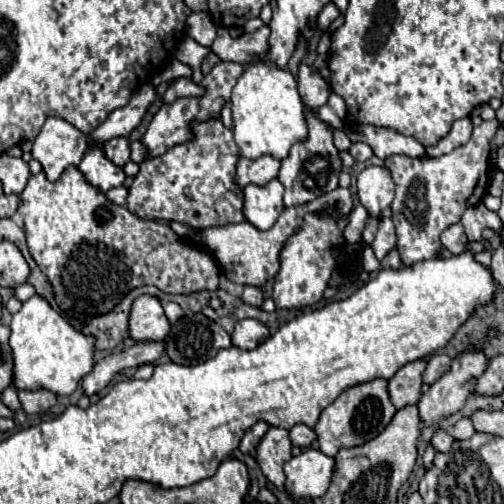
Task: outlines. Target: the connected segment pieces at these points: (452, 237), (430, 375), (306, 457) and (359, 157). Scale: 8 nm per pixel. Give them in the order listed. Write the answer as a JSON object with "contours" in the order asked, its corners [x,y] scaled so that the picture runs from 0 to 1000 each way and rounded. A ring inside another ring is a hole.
{"contours":[[[[915,444],[891,448],[891,452],[875,464],[875,484],[879,484],[895,504],[911,504],[915,496],[923,496],[927,468],[923,468],[923,460],[915,456]]],[[[859,702],[859,706],[851,706],[847,730],[839,738],[839,758],[859,762],[883,734],[891,734],[891,718],[895,718],[895,710],[887,702]]],[[[605,889],[565,921],[565,960],[585,984],[633,988],[653,968],[665,933],[665,909],[645,905],[637,893]]],[[[704,282],[704,286],[692,294],[692,306],[696,306],[708,321],[724,321],[724,317],[732,317],[732,313],[740,310],[740,298],[736,298],[736,290],[724,286],[724,282]]]]}

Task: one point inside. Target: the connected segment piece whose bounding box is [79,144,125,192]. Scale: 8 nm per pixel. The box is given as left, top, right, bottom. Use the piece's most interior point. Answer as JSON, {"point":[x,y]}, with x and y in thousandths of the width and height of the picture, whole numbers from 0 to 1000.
{"point":[200,341]}

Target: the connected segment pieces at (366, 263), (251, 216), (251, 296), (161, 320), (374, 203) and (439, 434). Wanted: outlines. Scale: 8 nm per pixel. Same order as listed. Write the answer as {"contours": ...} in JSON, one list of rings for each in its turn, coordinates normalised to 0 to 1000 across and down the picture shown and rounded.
{"contours":[[[[724,488],[724,496],[720,496],[718,528],[724,532],[724,540],[752,536],[752,516],[744,512],[744,504],[740,504],[740,496],[732,488]]],[[[542,353],[538,361],[510,369],[486,369],[486,437],[498,440],[514,456],[530,456],[546,444],[554,425],[562,421],[562,365]]],[[[486,567],[478,591],[486,591],[486,599],[494,599],[498,607],[510,607],[510,611],[522,603],[522,579],[510,567]]],[[[280,587],[264,599],[256,627],[256,667],[264,675],[323,675],[335,663],[335,651],[339,643],[312,591]]],[[[728,329],[708,349],[708,377],[712,397],[736,425],[752,425],[768,413],[784,385],[784,365],[768,333],[760,329]]],[[[867,849],[859,869],[855,869],[855,881],[863,885],[867,897],[887,897],[895,889],[895,877],[899,877],[899,865],[875,849]]]]}

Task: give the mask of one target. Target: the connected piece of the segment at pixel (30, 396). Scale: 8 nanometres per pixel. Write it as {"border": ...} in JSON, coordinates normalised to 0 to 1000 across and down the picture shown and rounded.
{"border":[[[89,770],[38,774],[38,794],[54,821],[77,821],[77,817],[93,817],[113,798],[113,786]]]}

